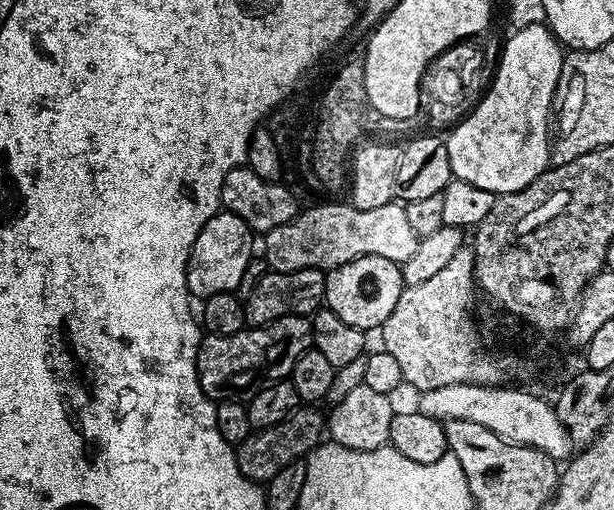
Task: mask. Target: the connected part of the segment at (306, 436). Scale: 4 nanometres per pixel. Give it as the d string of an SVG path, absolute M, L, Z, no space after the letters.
M299 407L291 411L291 415L283 419L283 423L250 432L249 437L243 439L235 449L239 469L244 477L258 483L267 483L292 461L302 460L306 455L312 454L322 444L321 436L324 438L327 433L326 414L317 409L320 408Z

